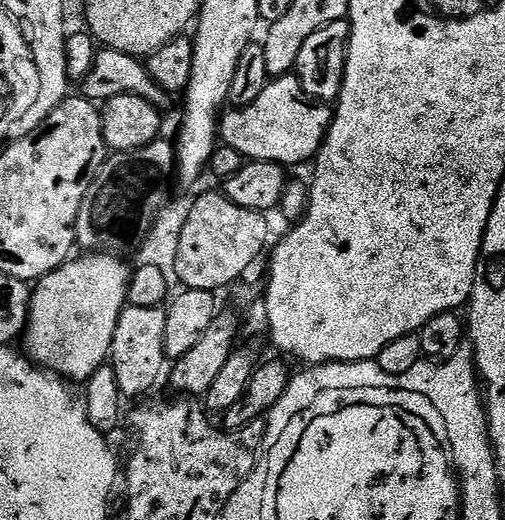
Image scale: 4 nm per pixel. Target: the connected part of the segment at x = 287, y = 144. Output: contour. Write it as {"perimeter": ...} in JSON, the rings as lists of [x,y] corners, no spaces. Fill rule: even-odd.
{"perimeter":[[[294,75],[268,80],[265,91],[261,91],[254,105],[235,107],[230,111],[224,112],[221,117],[219,135],[222,144],[233,147],[233,151],[240,153],[247,161],[272,161],[284,167],[299,165],[307,160],[310,162],[318,154],[327,132],[331,129],[333,116],[332,106],[308,95],[301,87],[298,77]]]}

